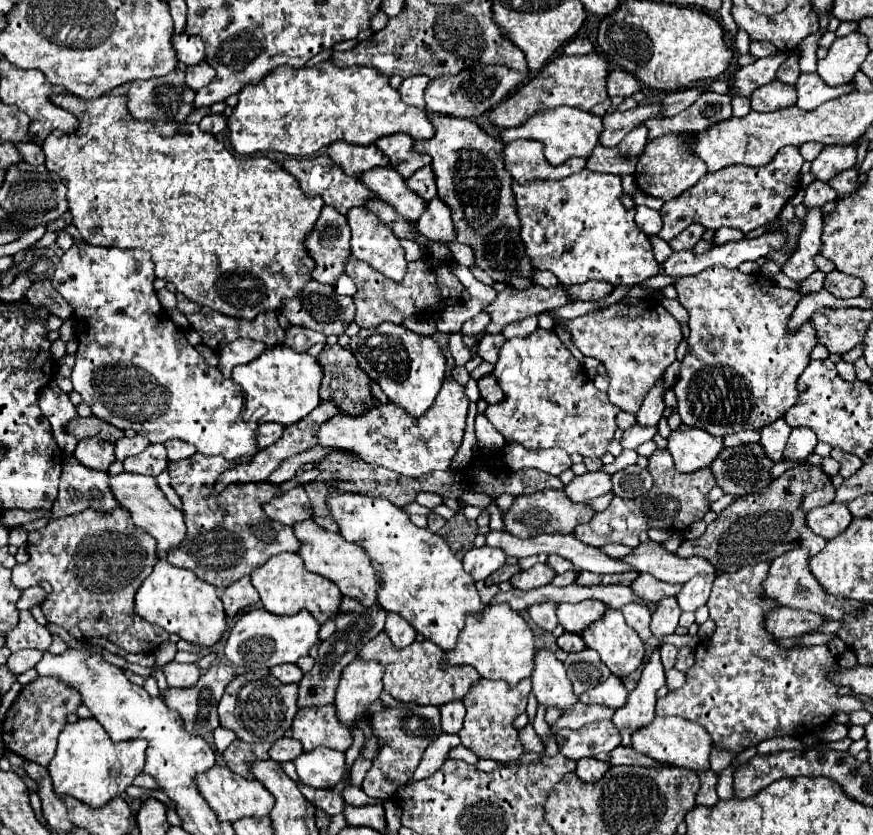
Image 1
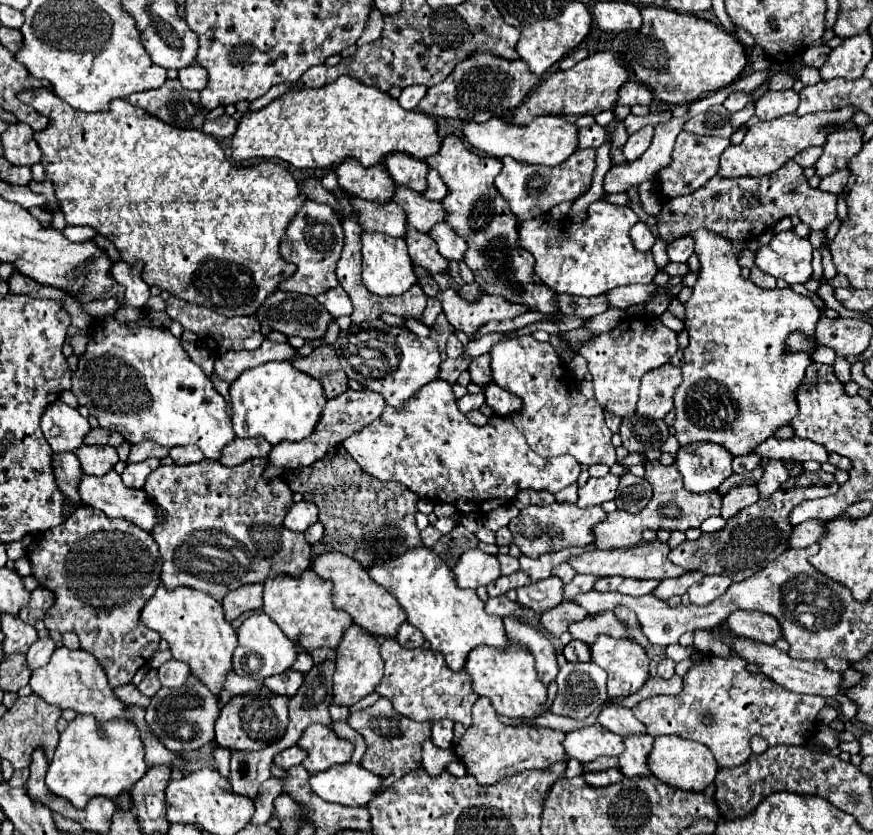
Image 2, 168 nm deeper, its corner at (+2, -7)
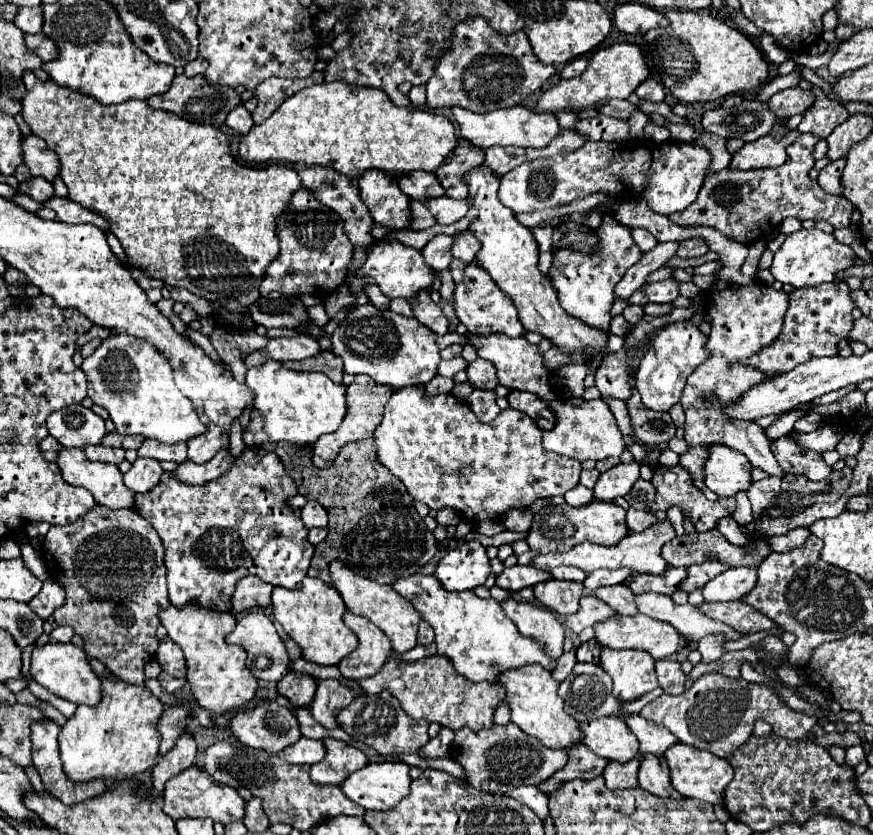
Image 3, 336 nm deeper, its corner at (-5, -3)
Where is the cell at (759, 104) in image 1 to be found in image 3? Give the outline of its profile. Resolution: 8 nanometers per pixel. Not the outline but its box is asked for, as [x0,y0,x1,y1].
[769,88,815,120]

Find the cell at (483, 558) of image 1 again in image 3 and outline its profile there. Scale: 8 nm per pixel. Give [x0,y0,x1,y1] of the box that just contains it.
[433,540,489,592]

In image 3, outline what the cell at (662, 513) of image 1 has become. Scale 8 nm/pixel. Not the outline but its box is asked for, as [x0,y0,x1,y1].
[651,466,735,532]

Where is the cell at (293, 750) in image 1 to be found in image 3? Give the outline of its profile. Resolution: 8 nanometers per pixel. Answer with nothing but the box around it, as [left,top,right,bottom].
[281,738,325,764]

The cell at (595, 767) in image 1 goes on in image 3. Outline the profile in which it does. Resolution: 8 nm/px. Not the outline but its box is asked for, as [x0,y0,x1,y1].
[603,754,643,790]

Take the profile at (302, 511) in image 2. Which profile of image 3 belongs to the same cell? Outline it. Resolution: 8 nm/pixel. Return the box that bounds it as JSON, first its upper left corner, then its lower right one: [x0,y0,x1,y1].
[301,502,327,528]

